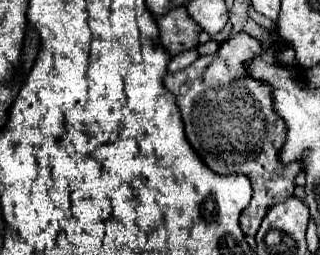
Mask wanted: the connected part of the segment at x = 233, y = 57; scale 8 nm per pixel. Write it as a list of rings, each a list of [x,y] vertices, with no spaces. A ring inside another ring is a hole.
[[[240,31],[224,41],[214,57],[198,57],[190,67],[164,77],[166,89],[176,95],[186,137],[202,161],[216,173],[242,173],[252,181],[252,201],[240,215],[240,227],[246,235],[258,231],[270,205],[282,203],[294,195],[294,179],[302,171],[302,163],[298,161],[290,165],[280,161],[280,149],[286,141],[288,127],[274,111],[274,89],[266,81],[250,77],[246,69],[262,51],[264,45],[258,39]],[[256,121],[260,121],[260,125]]]

